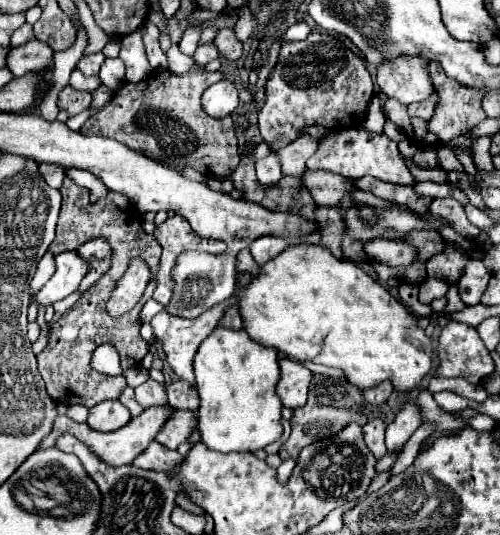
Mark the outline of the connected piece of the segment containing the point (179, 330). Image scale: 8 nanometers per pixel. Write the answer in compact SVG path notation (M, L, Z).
M230 296L230 300L226 300L226 302L210 308L208 312L204 312L202 316L198 316L198 318L194 318L194 320L186 320L186 318L172 316L172 314L168 314L166 310L162 310L160 314L156 314L156 316L152 318L150 324L152 324L154 336L162 342L162 348L164 348L166 358L168 358L168 364L172 366L172 370L174 370L182 380L188 380L190 384L194 382L192 360L194 360L194 356L196 356L196 350L198 350L200 342L216 328L216 324L218 324L218 320L222 318L224 310L226 310L228 306L232 306L232 304L236 304L236 298L234 298L234 296Z

